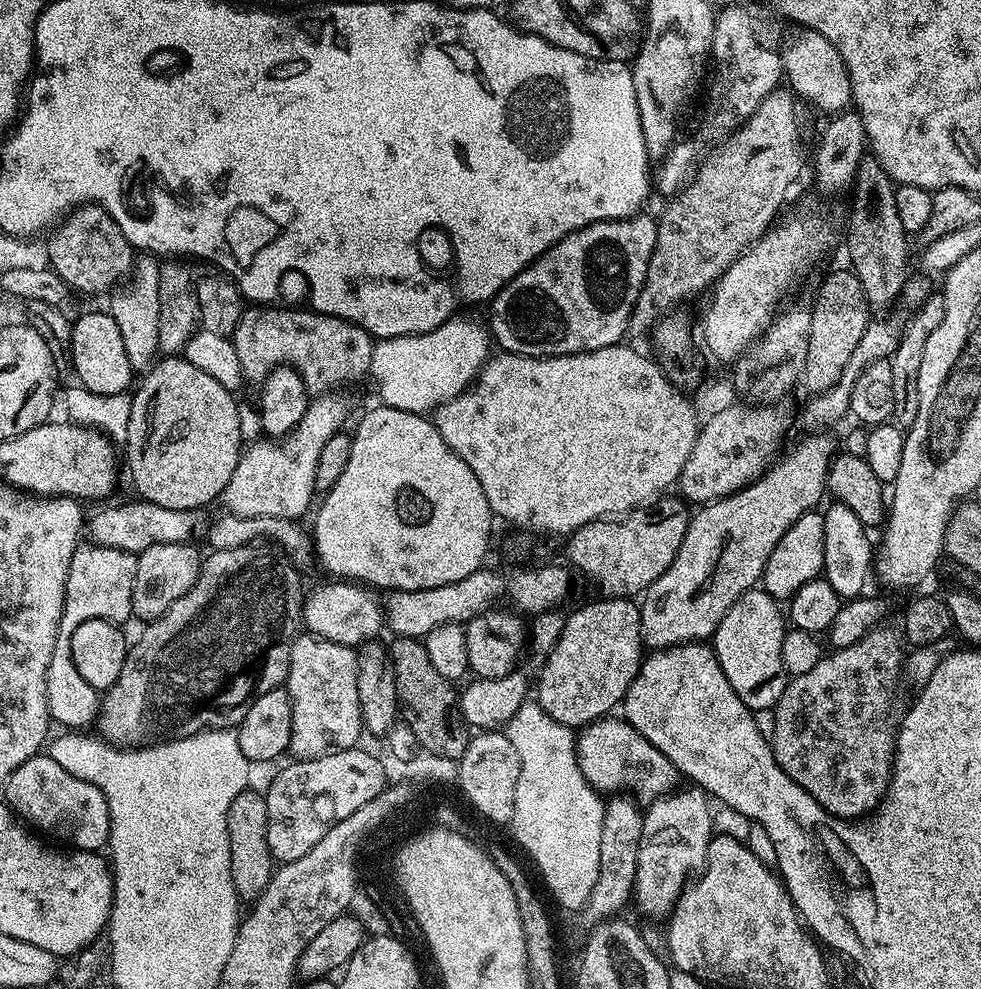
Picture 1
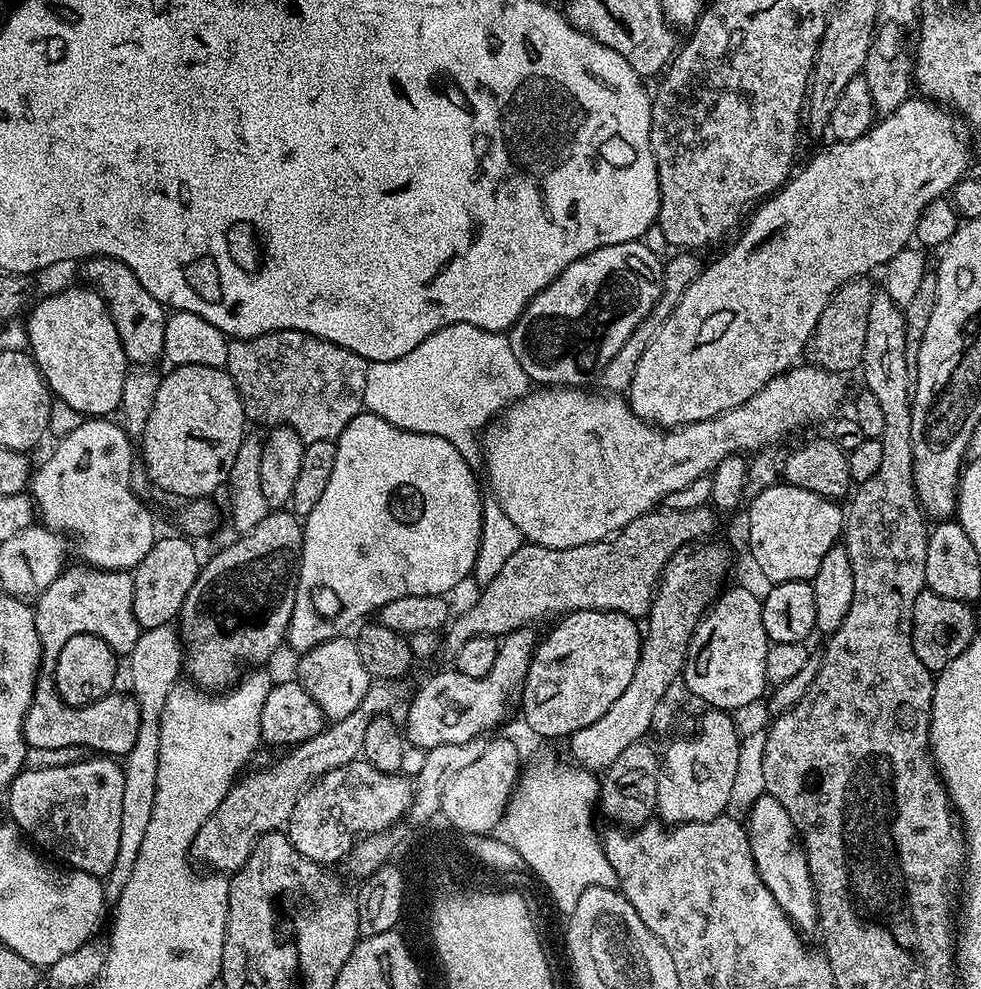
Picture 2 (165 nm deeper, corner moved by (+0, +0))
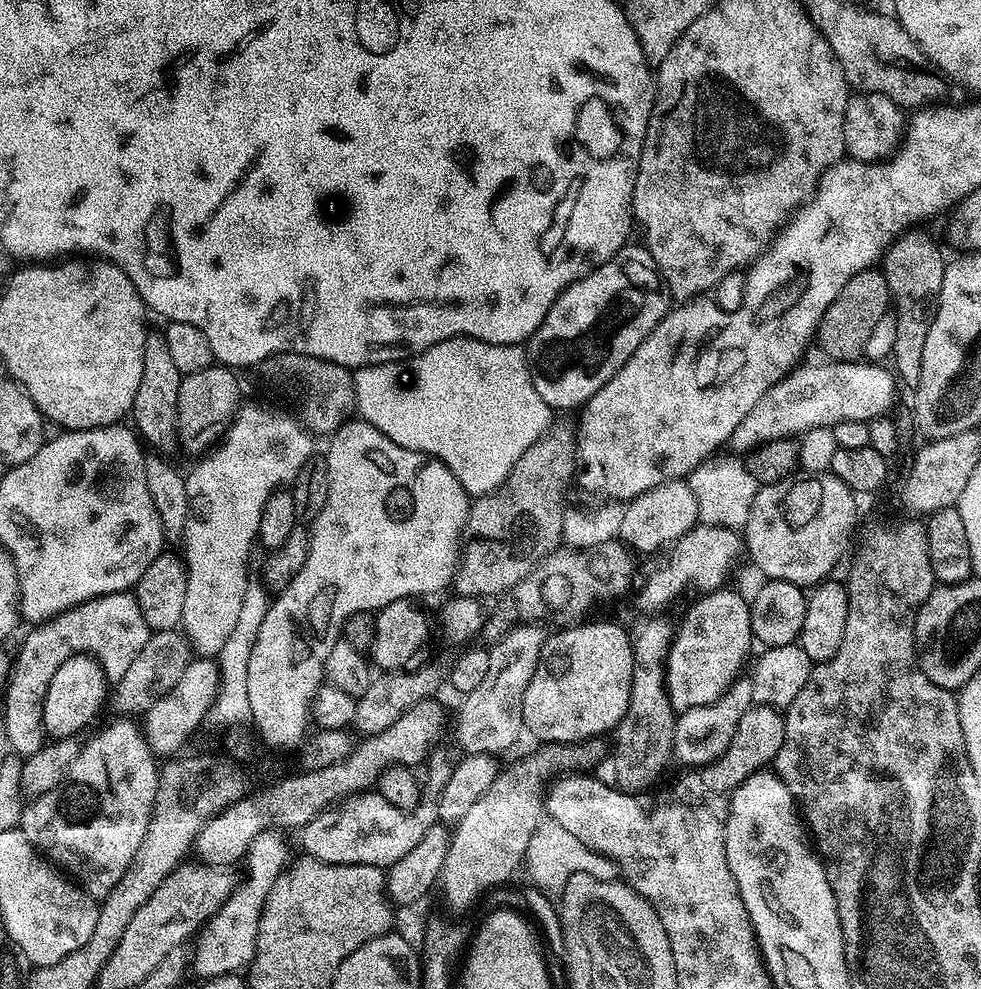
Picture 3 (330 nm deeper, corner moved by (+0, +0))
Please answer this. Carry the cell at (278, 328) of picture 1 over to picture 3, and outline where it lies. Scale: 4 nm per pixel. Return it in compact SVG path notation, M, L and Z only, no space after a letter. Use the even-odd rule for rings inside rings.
M279 352L258 365L260 380L276 396L281 396L298 417L299 423L317 437L331 437L356 412L353 373L329 360L297 352Z

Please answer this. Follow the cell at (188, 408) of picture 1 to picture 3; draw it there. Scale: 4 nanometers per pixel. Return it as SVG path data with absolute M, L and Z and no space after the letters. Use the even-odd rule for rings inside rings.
M213 366L181 379L178 386L176 440L194 456L192 458L207 453L223 437L236 415L237 408L241 407L240 384L236 381L236 376L237 373L227 366Z

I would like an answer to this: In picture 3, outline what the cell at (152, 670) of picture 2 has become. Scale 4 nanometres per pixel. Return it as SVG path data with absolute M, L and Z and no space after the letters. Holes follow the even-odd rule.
M245 403L243 406L237 408L236 415L232 423L228 425L228 430L219 441L218 447L215 450L209 451L202 459L199 459L196 462L198 464L193 466L192 473L189 471L186 476L188 521L184 527L182 537L182 544L185 544L184 552L182 551L182 559L184 565L188 567L188 581L186 582L186 603L182 605L180 623L184 638L188 641L191 651L200 658L219 657L222 646L226 643L226 638L230 638L234 625L238 623L238 613L242 607L242 594L246 594L246 586L250 579L250 573L248 573L248 555L252 552L252 543L255 545L258 540L258 522L262 522L262 506L266 506L266 498L270 498L270 494L277 491L279 486L287 485L289 482L295 480L298 470L302 470L302 466L314 454L314 448L312 448L313 437L291 415L288 415L288 417L283 416L280 412L271 412L270 409L263 408L260 404L247 404Z

